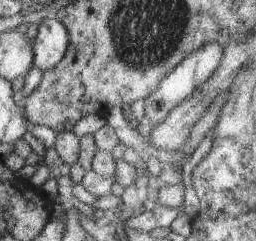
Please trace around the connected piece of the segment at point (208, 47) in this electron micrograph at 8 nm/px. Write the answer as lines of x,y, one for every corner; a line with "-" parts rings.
208,42
181,61
170,73
167,73
167,76
159,83
157,90
145,98
146,117
154,124
161,124
171,109
189,98
196,88
202,86
209,77
214,75
220,65
223,53
224,47
218,42

